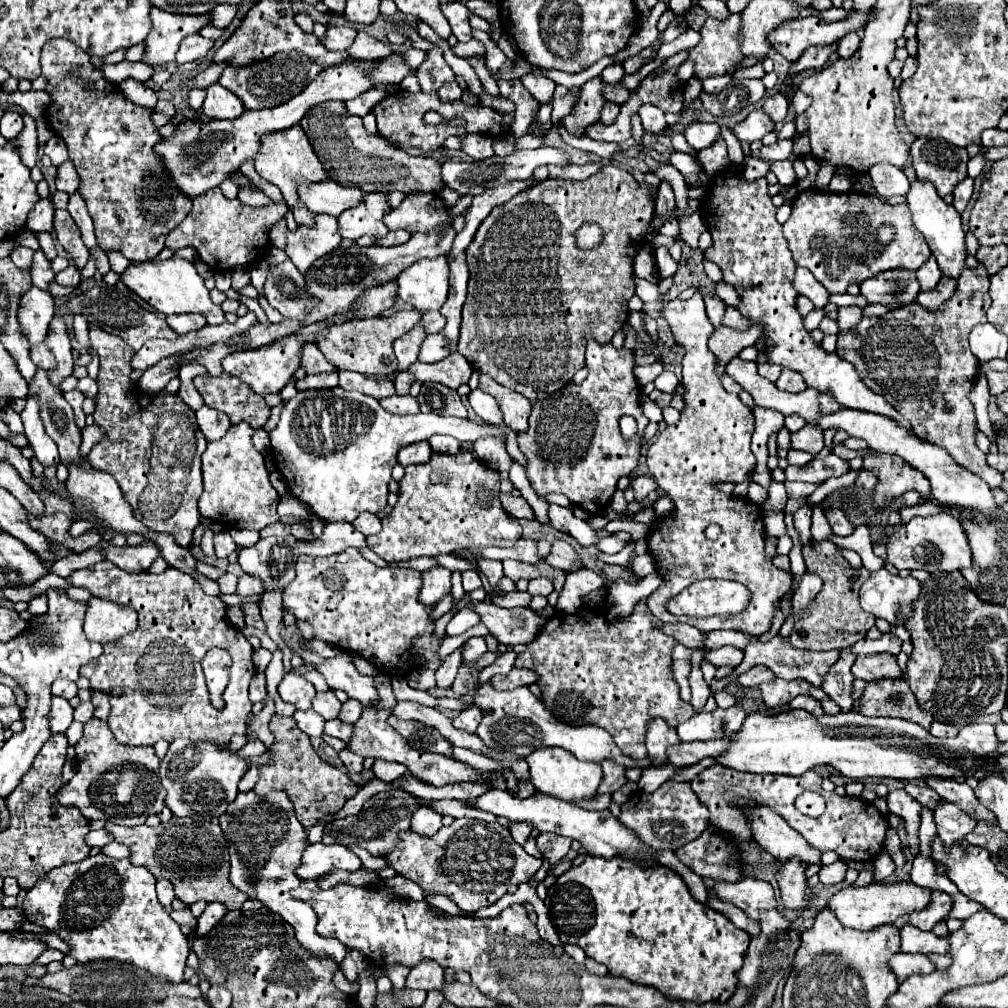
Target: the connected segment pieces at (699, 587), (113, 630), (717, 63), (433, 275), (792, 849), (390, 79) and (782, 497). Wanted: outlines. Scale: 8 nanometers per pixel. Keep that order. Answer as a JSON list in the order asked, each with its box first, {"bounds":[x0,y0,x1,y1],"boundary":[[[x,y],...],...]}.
[{"bounds":[668,579,750,617],"boundary":[[[704,579],[692,583],[668,601],[668,611],[676,616],[712,617],[732,615],[746,609],[750,593],[742,583]]]},{"bounds":[84,597,138,645],"boundary":[[[98,597],[90,599],[84,621],[84,633],[90,641],[98,641],[104,645],[132,633],[136,627],[138,615],[132,607]]]},{"bounds":[690,15,744,77],"boundary":[[[730,15],[726,21],[708,17],[700,35],[702,41],[690,49],[690,59],[696,61],[696,77],[724,75],[744,59],[740,51],[740,15]]]},{"bounds":[398,257,448,311],"boundary":[[[446,257],[420,259],[398,275],[398,297],[418,311],[440,309],[448,295]]]},{"bounds":[746,807,820,865],"boundary":[[[750,807],[746,809],[746,815],[754,839],[778,861],[800,857],[808,865],[820,863],[820,851],[816,851],[798,831],[788,827],[788,823],[776,811],[770,811],[770,807]]]},{"bounds":[370,53,416,85],"boundary":[[[392,53],[390,57],[382,59],[382,61],[372,69],[370,77],[372,77],[372,81],[374,81],[376,85],[380,85],[380,83],[400,83],[400,81],[402,81],[406,75],[410,75],[410,73],[416,73],[416,71],[412,71],[412,69],[404,63],[404,57],[402,57],[400,53]]]},{"bounds":[764,481,788,511],"boundary":[[[770,481],[770,499],[768,503],[764,505],[764,511],[784,511],[784,505],[788,501],[788,495],[786,495],[786,489],[784,489],[784,483],[778,483],[778,481]]]}]

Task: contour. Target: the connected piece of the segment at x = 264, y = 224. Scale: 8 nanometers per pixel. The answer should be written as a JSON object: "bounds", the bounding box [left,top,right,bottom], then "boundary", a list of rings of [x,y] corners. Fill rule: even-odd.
{"bounds":[166,187,286,273],"boundary":[[[220,187],[198,195],[198,199],[194,199],[192,203],[194,205],[188,217],[166,237],[166,247],[170,247],[172,251],[194,247],[200,259],[208,263],[210,269],[216,273],[230,271],[236,265],[248,265],[250,261],[254,265],[256,253],[258,253],[258,259],[262,257],[262,253],[266,253],[270,225],[284,219],[286,215],[284,203],[272,203],[268,207],[256,209],[240,203],[238,199],[232,199],[232,201],[226,199]]]}

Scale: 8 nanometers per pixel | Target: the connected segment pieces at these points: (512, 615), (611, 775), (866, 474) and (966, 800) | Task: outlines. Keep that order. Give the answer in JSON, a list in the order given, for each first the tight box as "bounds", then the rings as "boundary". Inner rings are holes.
[{"bounds":[450,593,546,645],"boundary":[[[468,593],[456,603],[454,609],[450,609],[450,615],[466,607],[476,611],[480,615],[480,621],[488,627],[488,631],[498,639],[498,643],[504,643],[504,645],[530,643],[532,639],[536,639],[536,635],[542,631],[546,623],[546,619],[538,617],[528,607],[502,609],[494,603],[484,603],[484,601],[472,605],[472,599]]]},{"bounds":[598,761,626,795],"boundary":[[[604,761],[602,771],[604,771],[604,777],[602,777],[602,783],[598,787],[598,795],[600,793],[610,793],[612,795],[614,791],[618,791],[626,783],[626,775],[624,775],[626,771],[620,765],[616,765],[612,761]]]},{"bounds":[854,469,878,491],"boundary":[[[862,469],[860,475],[858,475],[858,479],[856,479],[856,483],[854,483],[854,487],[862,491],[862,489],[872,489],[876,483],[878,483],[878,477],[874,473]]]},{"bounds":[924,779,994,823],"boundary":[[[924,779],[928,787],[932,787],[944,801],[948,803],[956,803],[960,805],[966,813],[974,813],[976,821],[986,821],[986,823],[994,823],[994,813],[988,811],[986,807],[982,807],[972,791],[970,785],[966,783],[958,783],[954,779]]]}]

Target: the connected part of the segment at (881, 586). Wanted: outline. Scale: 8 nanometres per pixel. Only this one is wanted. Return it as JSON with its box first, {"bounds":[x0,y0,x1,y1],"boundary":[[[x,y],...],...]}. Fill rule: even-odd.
{"bounds":[860,567,920,625],"boundary":[[[884,567],[874,571],[860,589],[860,605],[874,617],[886,619],[890,625],[904,625],[912,615],[912,603],[920,595],[920,581],[914,577],[898,577]]]}

